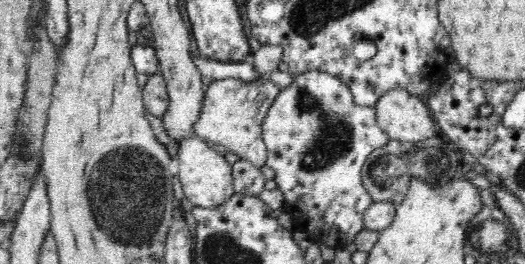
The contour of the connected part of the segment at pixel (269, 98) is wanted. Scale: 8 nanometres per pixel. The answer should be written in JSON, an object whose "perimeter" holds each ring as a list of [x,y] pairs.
{"perimeter":[[[268,76],[248,82],[235,78],[213,80],[204,92],[201,115],[193,125],[194,135],[207,143],[221,145],[225,151],[237,154],[240,160],[247,160],[261,168],[268,156],[262,140],[262,123],[280,91]]]}

